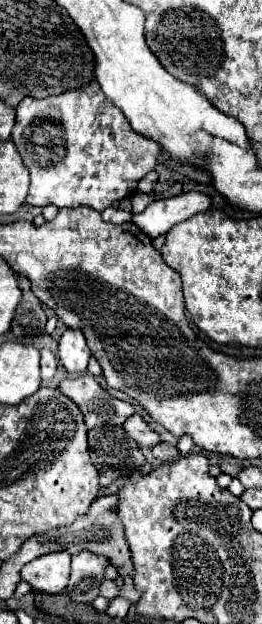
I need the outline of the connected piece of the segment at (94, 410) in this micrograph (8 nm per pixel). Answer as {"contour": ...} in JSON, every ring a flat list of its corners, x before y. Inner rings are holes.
{"contour":[[93,375,65,377,57,389,77,403,85,417,87,429,97,425,123,425,123,421,135,413,131,403,111,397]]}

